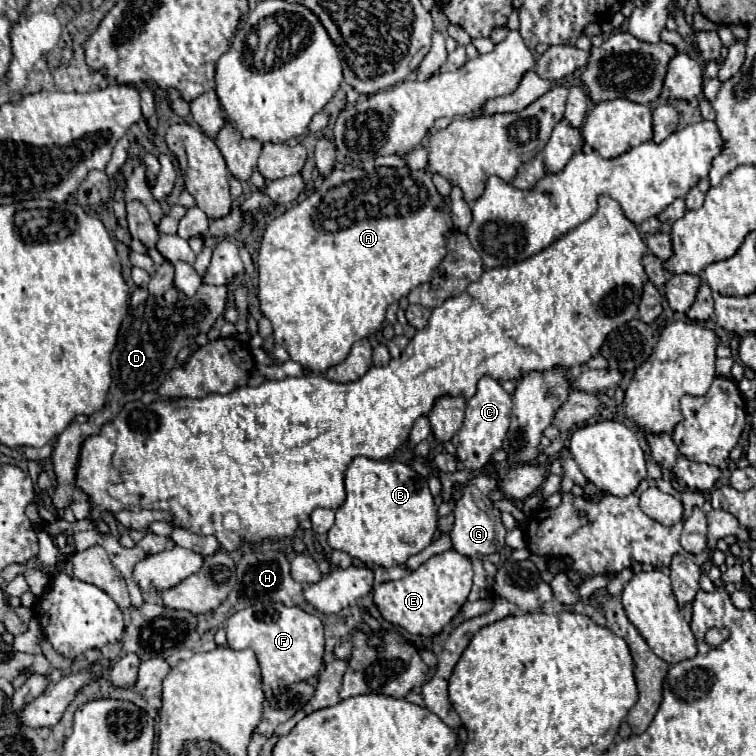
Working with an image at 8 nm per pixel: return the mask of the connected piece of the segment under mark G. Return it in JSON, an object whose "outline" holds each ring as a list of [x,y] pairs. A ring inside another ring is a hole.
{"outline":[[[476,475],[472,481],[468,481],[460,493],[460,497],[456,499],[456,509],[454,509],[454,525],[450,531],[450,539],[452,539],[452,547],[454,551],[458,551],[464,557],[474,557],[474,555],[490,555],[496,553],[504,547],[504,537],[506,537],[506,529],[498,517],[498,509],[492,505],[490,499],[490,491],[494,491],[498,487],[498,481],[486,475]],[[468,485],[476,485],[484,497],[486,497],[486,507],[488,511],[482,511],[476,507],[476,503],[472,501],[472,495],[468,491]]]}

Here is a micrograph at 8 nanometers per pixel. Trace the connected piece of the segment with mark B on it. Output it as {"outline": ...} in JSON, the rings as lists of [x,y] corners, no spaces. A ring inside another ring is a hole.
{"outline":[[[356,457],[346,469],[346,501],[336,511],[336,523],[328,531],[328,543],[332,549],[340,549],[370,567],[394,567],[406,563],[410,555],[420,553],[432,543],[436,521],[438,509],[424,477],[420,477],[414,469],[400,461],[376,461],[368,457]]]}

